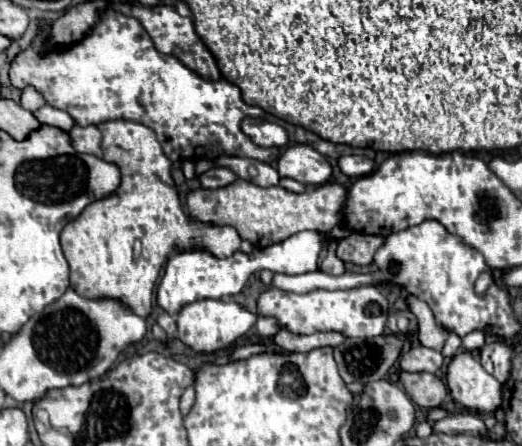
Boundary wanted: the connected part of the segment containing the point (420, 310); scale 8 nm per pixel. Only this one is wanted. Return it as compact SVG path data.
M407 296L407 306L417 316L417 322L419 322L419 328L417 328L419 344L427 346L427 348L437 348L437 344L441 344L449 334L445 330L437 328L431 308L417 296Z

